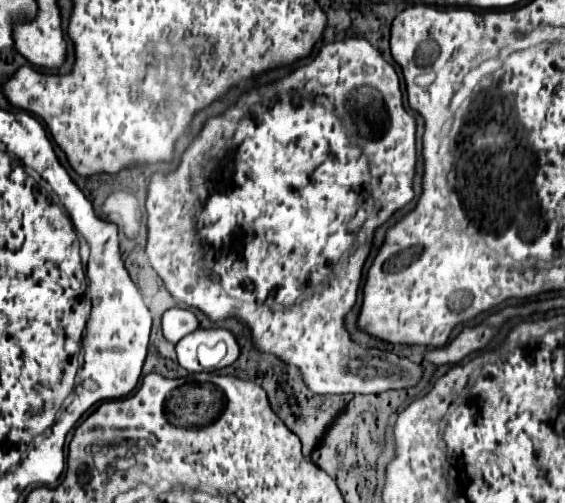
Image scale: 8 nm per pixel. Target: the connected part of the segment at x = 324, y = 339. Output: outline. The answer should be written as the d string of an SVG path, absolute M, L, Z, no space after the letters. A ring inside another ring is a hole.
M346 37L346 39L342 39L342 41L334 41L334 43L326 43L326 45L324 45L324 47L320 47L320 51L318 51L318 55L316 55L316 57L314 57L314 63L312 63L312 61L310 61L310 63L308 63L308 65L304 65L304 67L298 67L298 69L294 69L294 71L292 71L292 73L290 73L290 75L288 75L288 77L286 77L286 79L290 79L290 81L284 81L284 79L282 79L282 81L278 81L278 83L276 83L276 85L274 85L274 91L270 91L270 93L268 93L268 91L266 91L266 89L264 89L264 87L262 87L262 89L260 89L260 91L250 91L250 93L246 93L246 95L244 95L244 97L242 97L242 99L240 99L240 101L238 101L238 103L236 103L236 105L234 105L234 107L230 107L230 109L226 109L226 111L224 111L224 113L222 113L222 115L218 115L218 117L210 117L210 119L206 119L206 123L204 123L204 127L202 127L202 131L200 131L200 133L198 133L198 135L196 135L196 137L194 137L194 139L192 139L192 141L190 141L190 145L188 145L188 147L186 147L186 149L184 149L184 153L182 153L182 159L180 159L180 167L178 167L178 169L176 169L176 171L170 171L170 173L162 173L162 171L156 171L156 173L152 173L152 175L150 175L150 183L148 183L148 187L146 187L146 213L148 213L148 243L146 243L146 255L148 255L148 259L150 259L150 265L152 265L152 267L154 267L154 271L156 271L156 273L158 273L158 275L160 275L160 279L162 279L162 281L164 281L164 287L166 287L166 289L168 289L168 293L170 293L170 295L172 295L172 297L174 297L174 299L176 299L176 301L180 301L180 303L184 303L184 305L188 305L188 307L194 307L194 309L200 309L200 311L202 311L202 313L204 313L204 315L206 315L206 317L208 317L208 319L210 319L210 321L224 321L224 319L236 319L236 321L238 321L238 323L242 323L242 325L244 325L244 327L248 327L248 329L250 329L250 335L252 335L252 343L254 343L254 347L256 347L256 349L258 349L258 351L260 351L260 353L264 353L264 355L270 355L270 357L276 357L276 359L280 359L280 361L282 361L282 363L288 363L288 365L294 365L294 367L296 367L296 369L298 369L298 371L300 371L300 373L302 373L302 379L304 379L304 385L306 385L306 387L308 387L308 389L310 389L310 391L312 391L312 393L316 393L316 395L342 395L342 393L382 393L382 391L388 391L388 389L404 389L404 387L412 387L412 385L416 385L416 383L418 383L418 379L420 379L420 375L422 375L422 369L420 369L420 367L418 367L418 365L414 365L414 363L410 363L410 361L408 361L408 359L402 359L402 357L398 357L398 355L394 355L394 353L388 353L388 351L382 351L382 355L380 355L380 349L372 349L372 347L360 347L360 345L358 345L358 343L356 343L356 341L354 341L354 339L352 339L352 337L350 337L350 333L348 333L348 329L346 329L346 325L344 325L344 317L346 317L346 313L350 313L350 311L352 311L352 309L354 309L354 305L356 305L356 295L358 295L358 287L360 287L360 277L362 277L362 267L364 267L364 261L366 261L366 257L368 257L368 253L370 253L370 245L372 245L372 241L370 241L370 239L372 239L372 237L368 237L368 239L358 239L358 233L360 233L360 231L362 231L362 227L364 227L364 225L366 225L366 221L368 221L368 219L370 219L370 217L372 217L372 227L374 227L374 229L378 229L378 227L380 227L380 225L382 225L382 223L386 223L386 221L388 221L388 219L390 219L390 217L392 217L392 215L394 215L394 213L396 213L396 211L398 211L398 209L402 209L402 207L406 207L406 205L408 205L408 203L410 203L410 201L412 201L412 199L414 199L414 175L416 175L416 161L418 161L418 155L416 155L416 119L414 119L414 117L412 117L412 115L410 115L410 113L408 113L408 111L406 111L406 109L404 109L404 103L402 103L402 91L400 91L400 79L398 79L398 75L396 75L396 71L394 71L394 67L392 67L392 65L390 65L390 63L388 63L388 61L386 61L386 59L384 59L384 57L382 57L382 53L380 53L380 51L378 51L378 49L376 49L376 47L372 47L372 45L370 45L370 43L368 43L368 39L366 39L366 37ZM282 83L284 83L284 85L286 85L286 87L290 87L290 85L292 85L292 83L298 83L298 85L294 85L294 91L298 91L298 93L288 93L288 91L286 91L286 89L282 89ZM306 83L310 83L310 85L312 85L312 95L306 95L306 93L304 93L304 91L302 91L302 93L300 93L300 87L302 87L302 85L304 85L304 87L306 87ZM366 85L370 85L370 87L372 87L372 89L374 89L374 91L376 91L376 93L380 93L380 97L382 97L382 101L384 101L384 103L366 103ZM320 95L326 95L326 97L328 97L328 99L330 99L330 101L332 101L332 103L334 103L334 109L326 109L326 107L324 107L324 105L322 105L322 103L320 103ZM232 117L234 117L234 123L236 123L236 127L234 127L234 131L230 131L230 129L228 129L228 119L232 119ZM372 179L374 179L374 181L376 181L376 183L374 183L374 185L372 185L372 189L370 189L370 195L368 195L368 193L366 193L366 189L368 189L368 185L370 185L370 181L372 181ZM174 213L186 213L186 215L188 215L188 219L186 219L186 215L184 215L184 219L182 219L182 221L180 221L180 223L178 223L178 221L176 221L176 223L174 223ZM320 287L326 287L326 289L324 289L324 291L322 291L322 293L320 293L320 295L318 295L318 297L316 297L316 295L314 295L314 293L316 293L316 291L318 291L318 289L320 289Z

